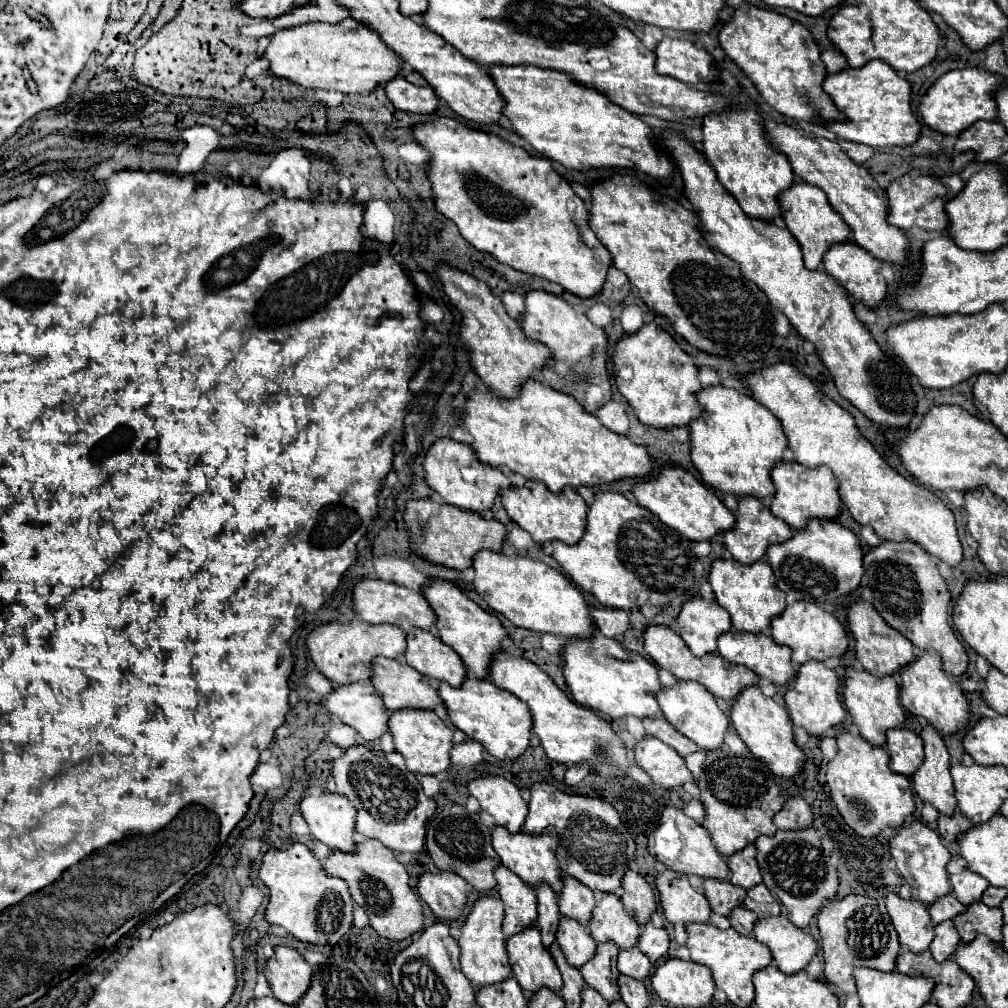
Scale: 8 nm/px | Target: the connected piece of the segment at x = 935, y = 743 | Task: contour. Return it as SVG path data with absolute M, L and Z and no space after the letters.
M931 724L919 726L919 736L925 744L925 760L913 774L913 788L921 800L933 804L939 812L953 814L957 802L949 774L949 752L943 738Z

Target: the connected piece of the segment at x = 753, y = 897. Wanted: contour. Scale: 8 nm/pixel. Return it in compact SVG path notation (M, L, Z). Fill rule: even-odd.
M757 884L757 886L747 890L743 906L753 910L759 918L769 918L769 916L779 916L781 914L779 902L769 894L769 890L763 884Z

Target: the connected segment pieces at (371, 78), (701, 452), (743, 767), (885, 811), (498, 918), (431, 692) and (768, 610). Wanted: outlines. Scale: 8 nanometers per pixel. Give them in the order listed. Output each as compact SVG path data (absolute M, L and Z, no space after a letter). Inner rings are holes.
M345 18L341 24L321 24L321 22L309 22L299 24L293 28L277 30L269 36L269 42L265 50L261 52L261 58L269 62L269 72L277 78L285 78L291 84L303 86L303 88L321 88L321 90L337 90L343 94L357 94L357 92L371 92L375 86L385 86L391 78L399 74L403 68L403 62L397 60L397 56L387 48L375 30L367 28L365 24L355 22L353 18Z
M707 386L695 394L703 414L689 424L691 460L703 482L727 494L769 498L775 494L771 468L783 460L787 448L781 422L757 400L725 386Z
M719 758L711 762L695 782L699 786L699 800L705 806L703 826L709 830L719 854L731 856L749 842L755 842L757 836L773 836L777 832L773 816L783 808L781 788L777 786L773 774L757 758Z
M849 730L837 734L837 756L827 764L827 784L843 820L861 836L873 838L883 826L897 828L905 816L913 814L913 790L907 776L889 770L889 756L883 746L873 746Z
M487 894L473 902L471 912L467 914L461 926L461 936L459 936L461 970L475 988L497 984L511 976L511 968L507 962L507 952L505 952L505 936L501 932L501 922L503 922L503 904L497 896Z
M377 656L371 660L371 684L377 688L377 692L381 692L387 710L431 710L435 704L441 704L437 690L427 684L423 674L393 658Z
M715 560L709 570L709 582L715 592L715 600L731 614L731 624L741 632L765 632L773 616L785 610L785 592L775 584L775 576L765 562L741 564L735 560Z

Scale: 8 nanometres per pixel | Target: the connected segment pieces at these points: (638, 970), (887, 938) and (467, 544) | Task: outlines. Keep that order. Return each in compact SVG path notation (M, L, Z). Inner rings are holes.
M631 948L631 950L619 950L617 954L617 968L621 974L627 974L635 980L645 980L651 972L651 962L649 958L645 958L639 948Z
M849 894L841 900L831 900L821 908L817 916L817 926L821 934L825 978L827 982L835 984L843 994L855 992L855 980L853 980L855 966L867 966L883 972L895 970L895 958L901 946L883 900L859 894Z
M429 498L409 500L405 506L403 522L407 524L411 534L411 548L417 556L457 570L469 568L475 552L479 550L501 552L501 544L507 534L505 526L497 520L485 520L477 512L465 512L463 508L455 508L445 502L439 502L437 506L437 502Z

